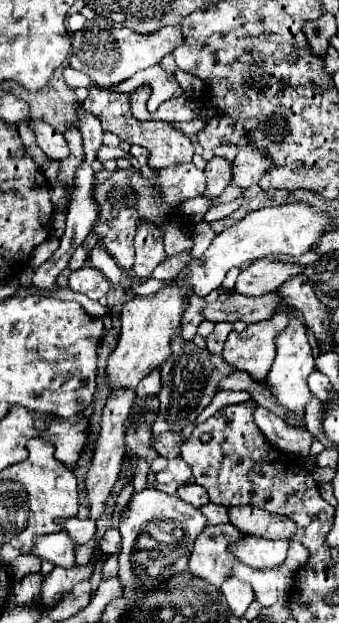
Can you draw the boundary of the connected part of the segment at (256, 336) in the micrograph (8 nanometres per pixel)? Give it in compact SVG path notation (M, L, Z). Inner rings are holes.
M284 315L248 325L244 331L232 331L224 343L222 359L236 371L246 371L254 381L264 381L274 363L274 337L286 327Z

